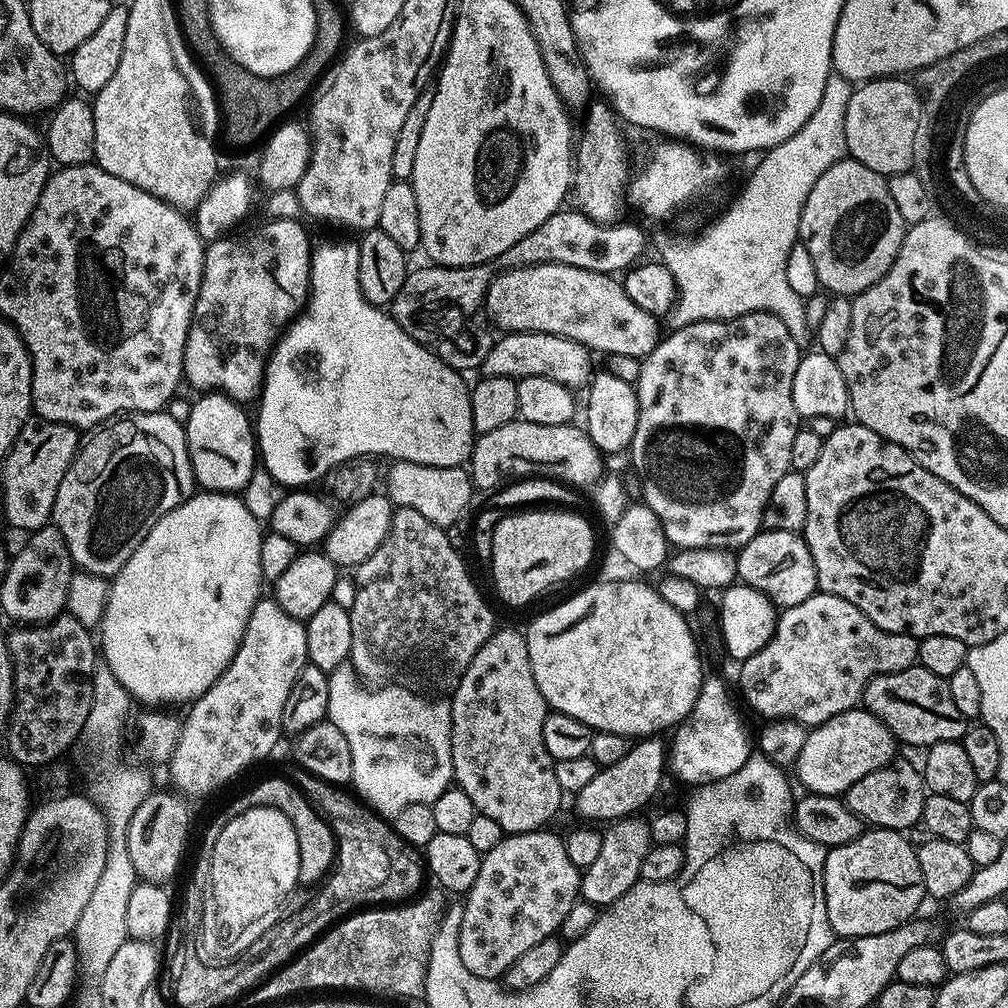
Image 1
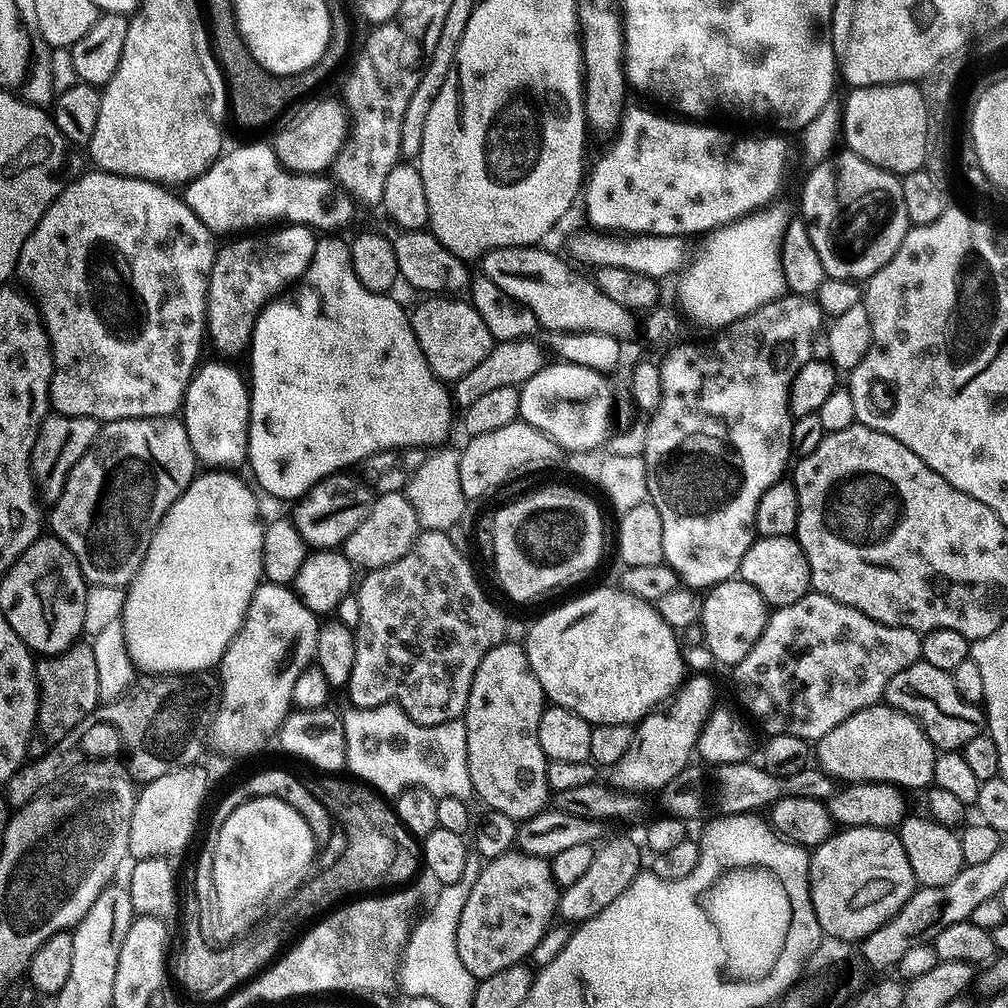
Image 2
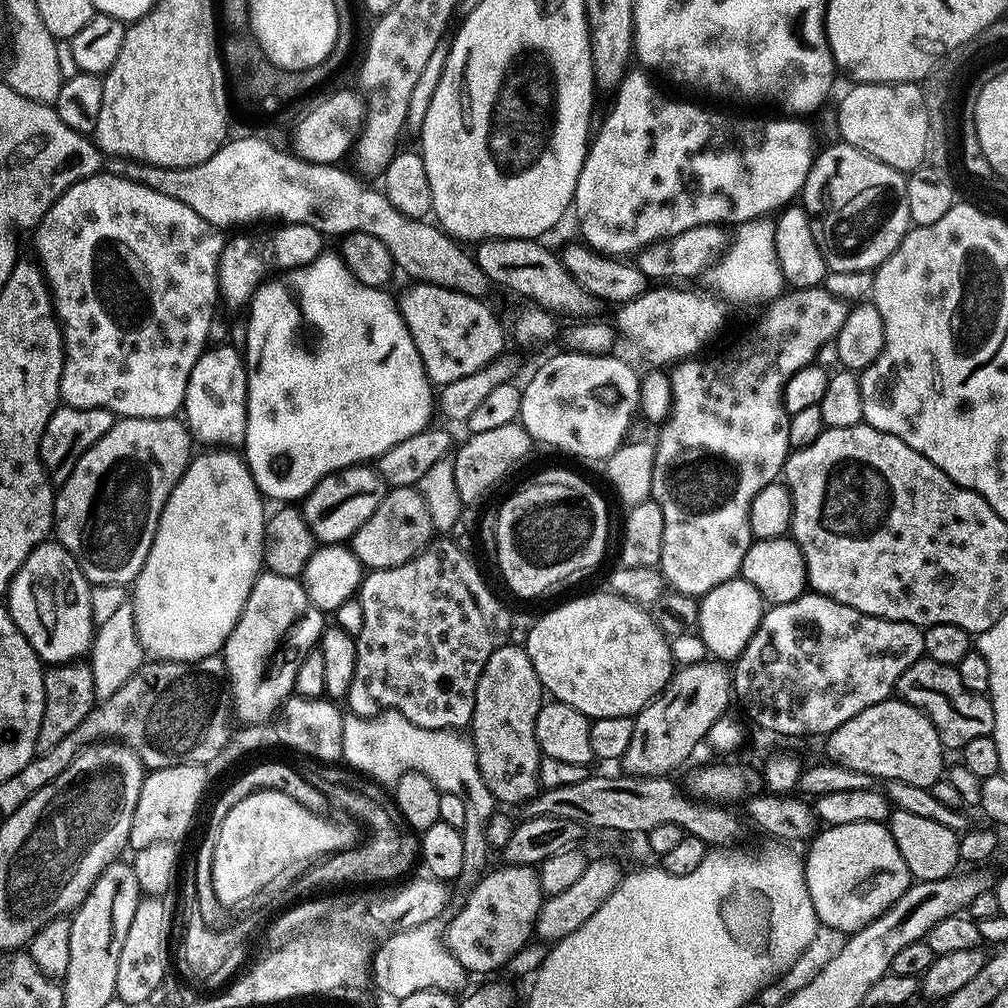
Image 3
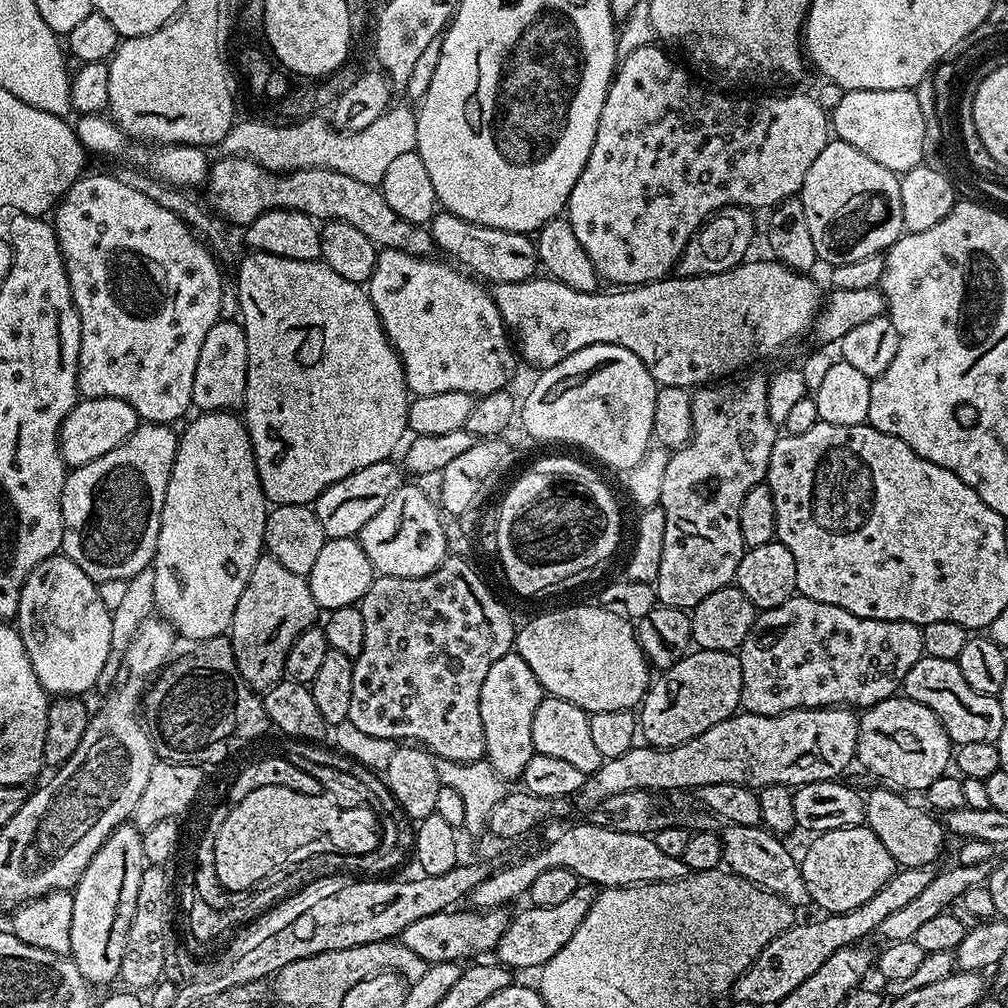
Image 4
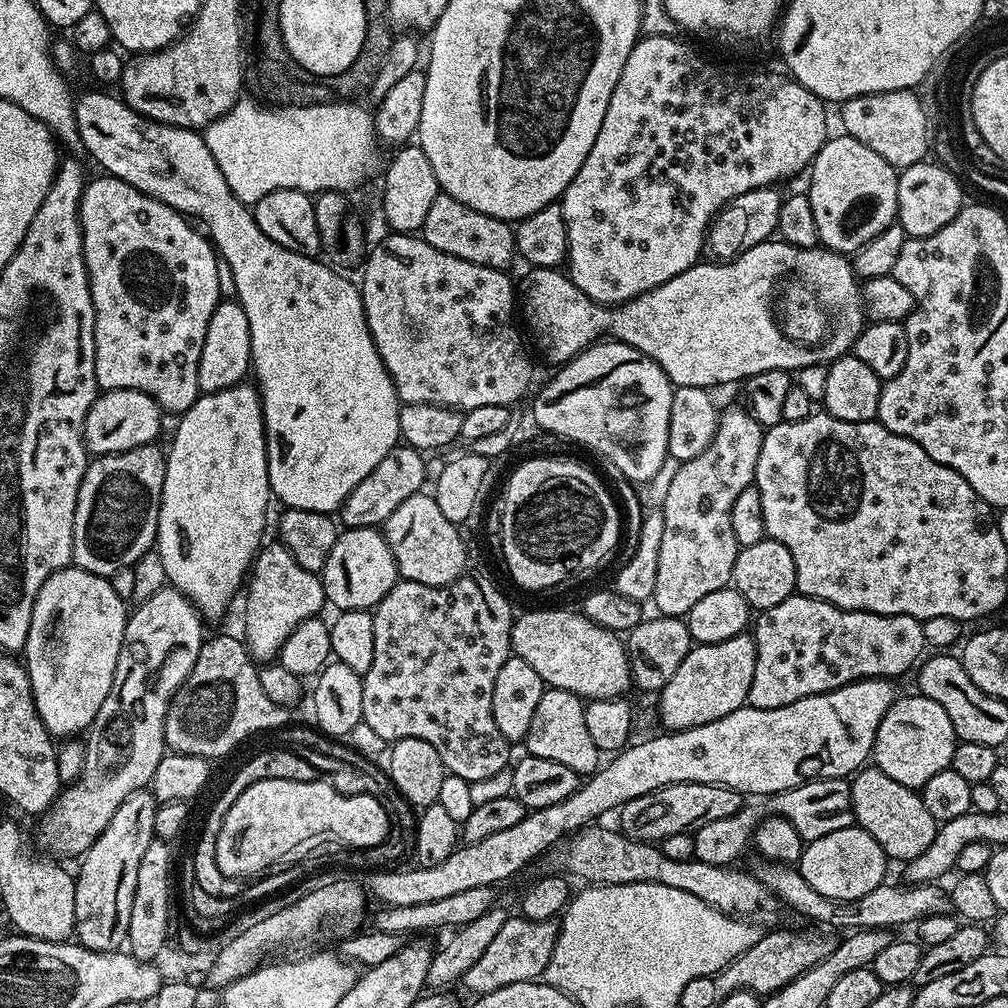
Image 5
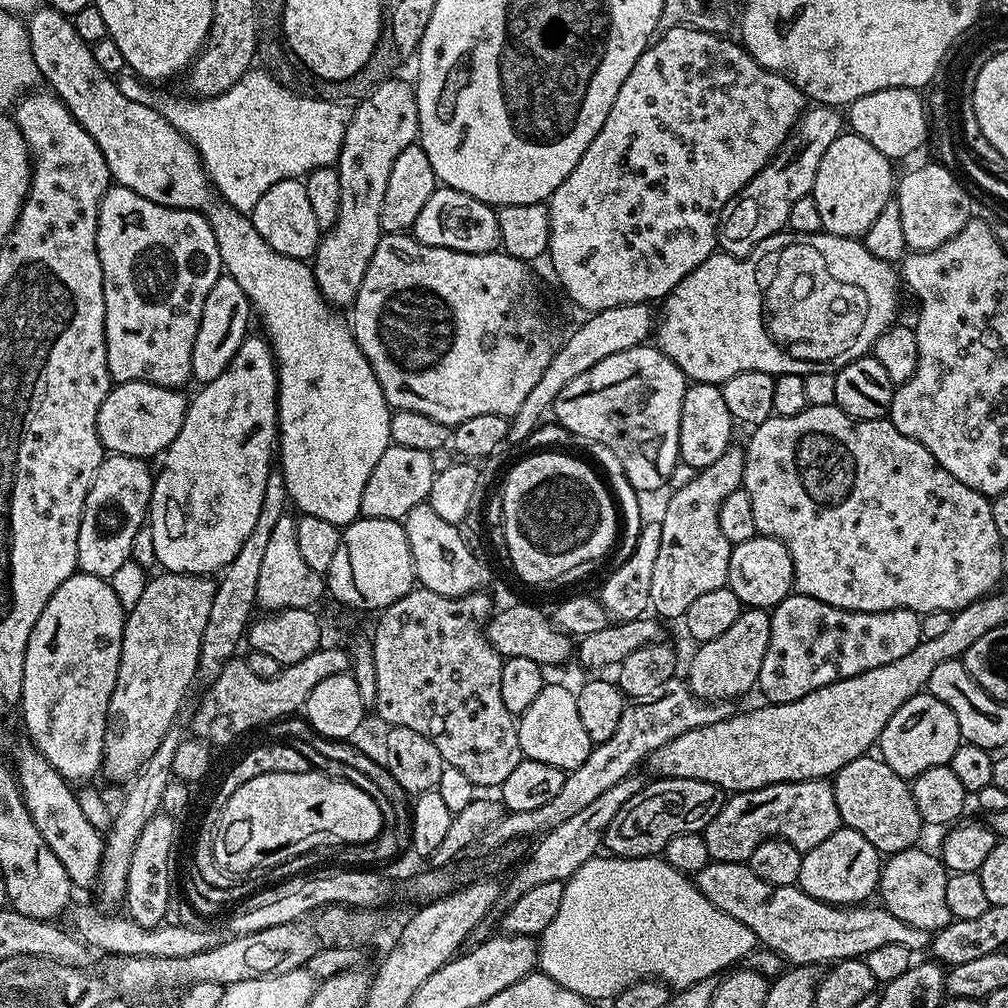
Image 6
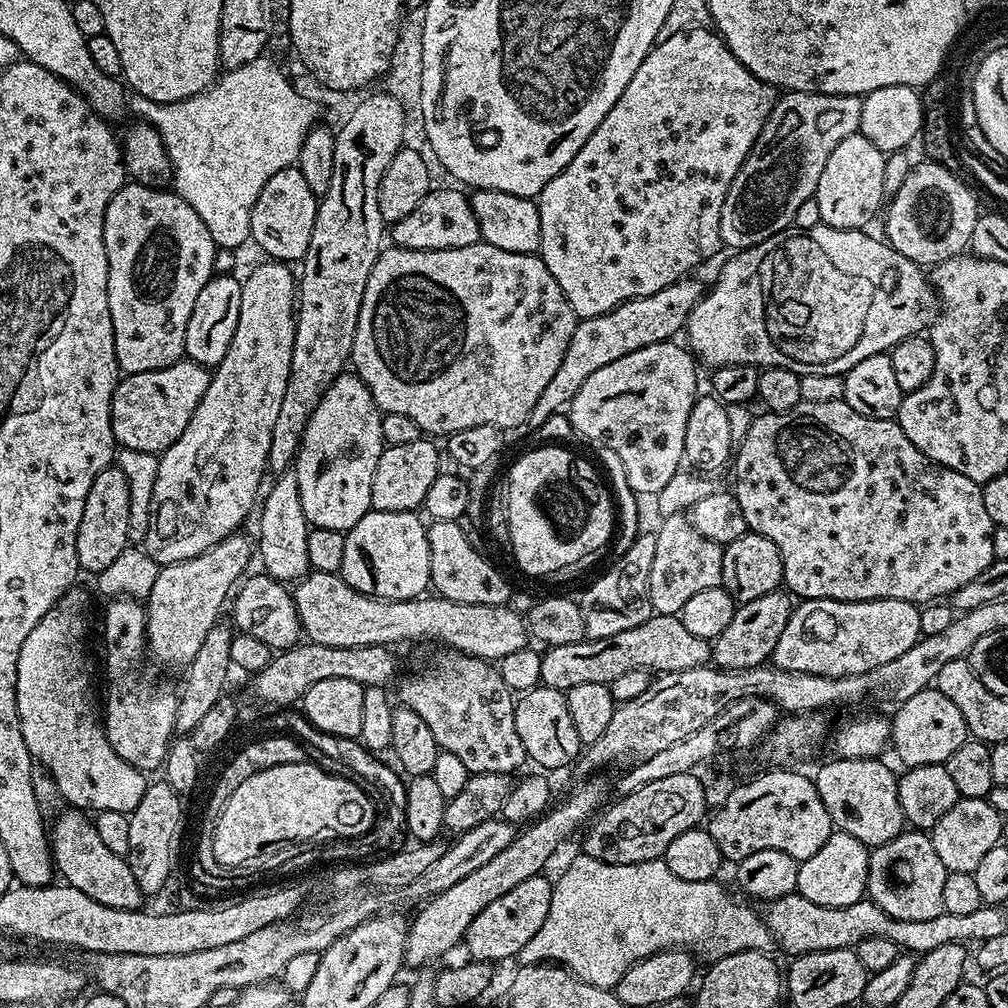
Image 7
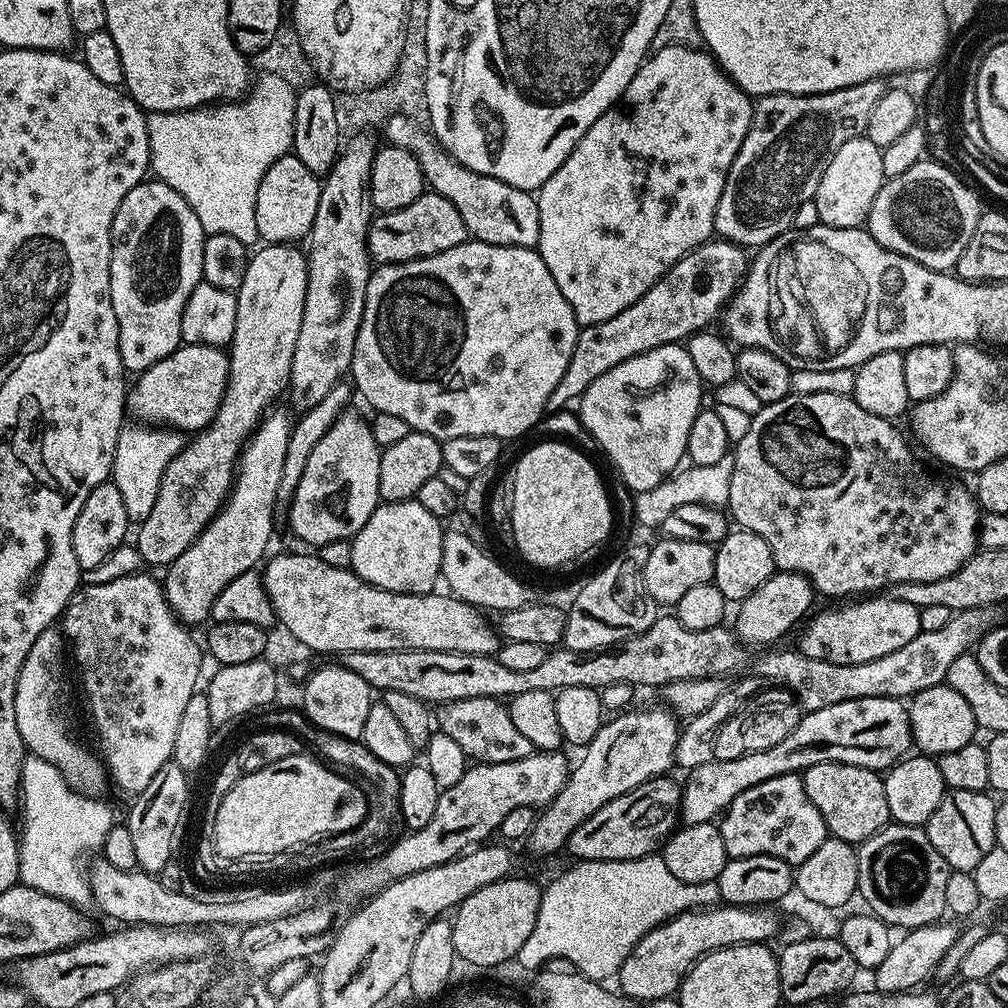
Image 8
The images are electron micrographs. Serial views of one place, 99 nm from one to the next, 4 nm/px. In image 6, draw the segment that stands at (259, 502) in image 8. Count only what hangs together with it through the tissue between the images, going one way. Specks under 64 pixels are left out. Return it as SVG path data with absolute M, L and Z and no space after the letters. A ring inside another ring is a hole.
M164 572L159 575L153 575L149 579L146 594L142 594L138 606L130 609L124 621L118 678L108 703L102 765L103 771L108 771L116 780L127 781L135 777L154 754L154 750L158 750L161 733L147 732L144 729L146 720L153 720L153 726L163 731L168 731L177 723L176 715L184 704L184 695L187 694L192 679L195 681L198 676L196 667L202 646L202 630L206 630L206 618L210 618L210 602L214 602L216 593L216 580L208 576L190 576L186 572Z

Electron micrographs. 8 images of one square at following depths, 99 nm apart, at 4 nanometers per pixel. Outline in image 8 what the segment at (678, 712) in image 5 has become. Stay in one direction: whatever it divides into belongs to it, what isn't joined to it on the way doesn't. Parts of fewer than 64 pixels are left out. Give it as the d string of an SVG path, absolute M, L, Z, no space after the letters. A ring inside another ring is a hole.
M779 570L773 572L770 578L766 578L766 582L762 582L762 586L758 586L758 590L754 590L754 594L739 601L737 608L740 609L736 612L734 631L740 637L740 643L745 646L775 645L772 644L775 640L782 639L796 623L799 625L813 611L812 596L814 597L812 583L802 574Z

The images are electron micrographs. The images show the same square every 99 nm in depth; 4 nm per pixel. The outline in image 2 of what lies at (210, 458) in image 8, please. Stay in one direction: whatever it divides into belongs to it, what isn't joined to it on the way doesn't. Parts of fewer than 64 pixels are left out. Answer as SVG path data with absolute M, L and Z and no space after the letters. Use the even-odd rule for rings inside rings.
M204 470L190 482L190 486L170 506L170 510L156 527L150 546L144 555L144 561L131 584L127 585L124 598L124 626L125 648L128 657L132 659L137 669L144 674L191 674L193 672L206 672L215 669L224 658L224 652L230 642L238 634L244 621L246 610L250 606L250 598L254 598L254 590L262 582L262 538L264 537L264 524L261 523L256 505L256 495L253 489L248 489L242 481L228 470Z

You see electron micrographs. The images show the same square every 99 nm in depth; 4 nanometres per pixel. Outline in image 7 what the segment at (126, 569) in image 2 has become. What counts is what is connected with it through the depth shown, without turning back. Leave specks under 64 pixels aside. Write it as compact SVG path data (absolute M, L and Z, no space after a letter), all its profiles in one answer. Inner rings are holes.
M118 466L103 468L86 494L86 506L82 510L82 522L78 526L76 549L78 562L86 573L95 574L106 570L122 550L129 547L128 523L130 522L130 486L126 474Z

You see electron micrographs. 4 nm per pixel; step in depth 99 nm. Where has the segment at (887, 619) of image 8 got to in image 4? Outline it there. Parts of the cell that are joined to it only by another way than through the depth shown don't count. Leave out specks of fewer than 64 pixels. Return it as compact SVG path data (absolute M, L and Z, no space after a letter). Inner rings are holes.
M793 594L786 602L763 609L738 649L742 666L740 708L755 716L778 716L799 708L855 706L863 710L889 700L897 695L910 666L924 655L920 630L921 625L901 620L858 618L838 606Z

